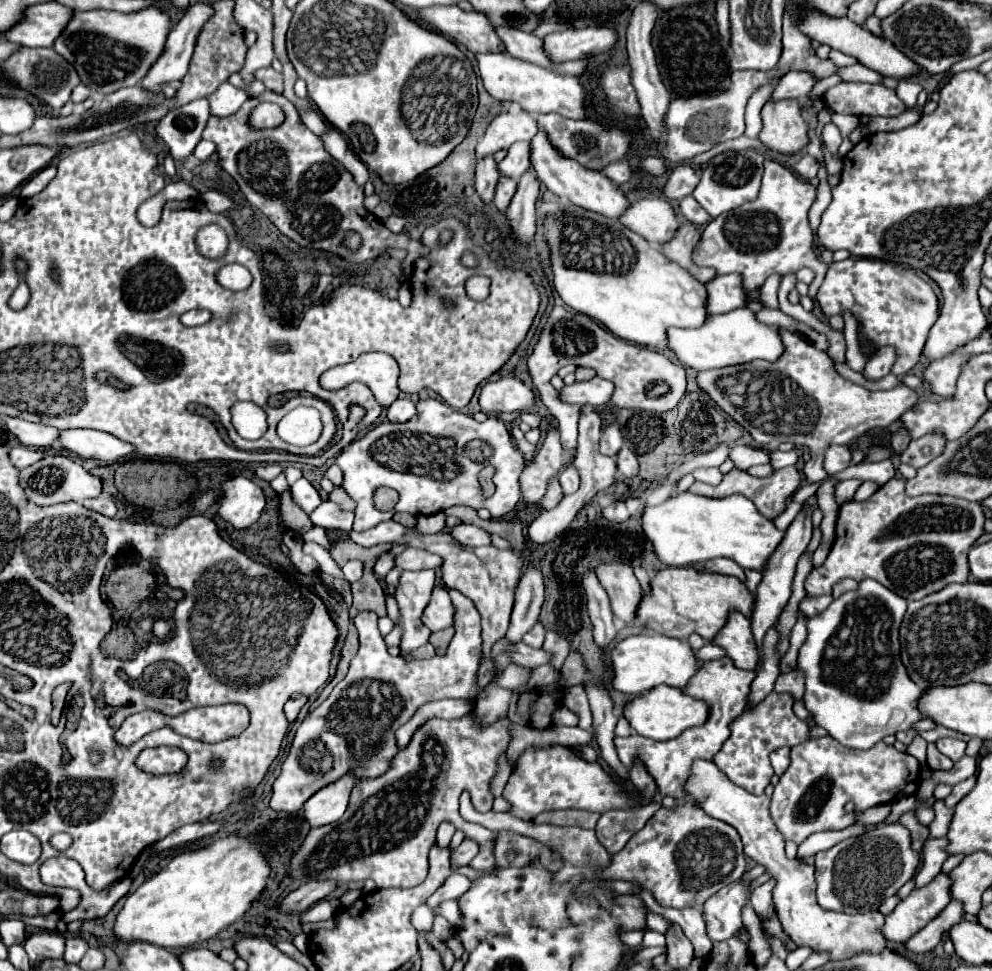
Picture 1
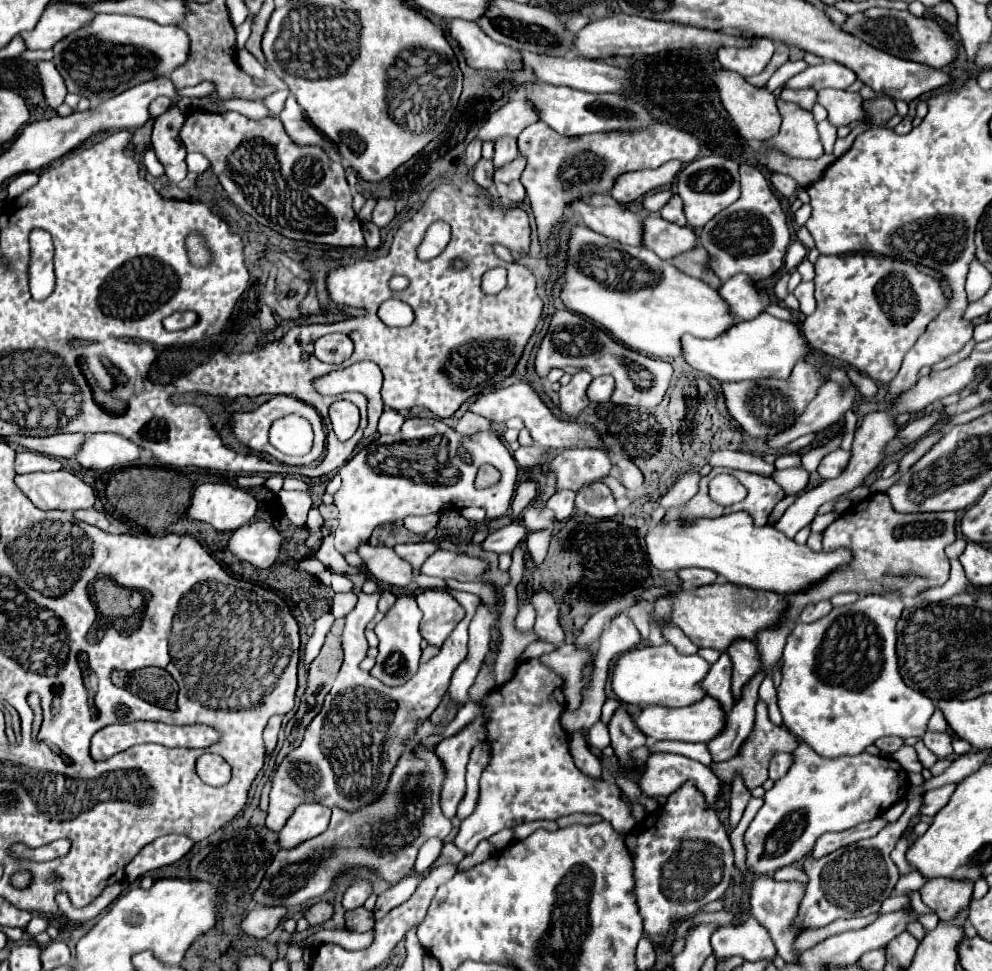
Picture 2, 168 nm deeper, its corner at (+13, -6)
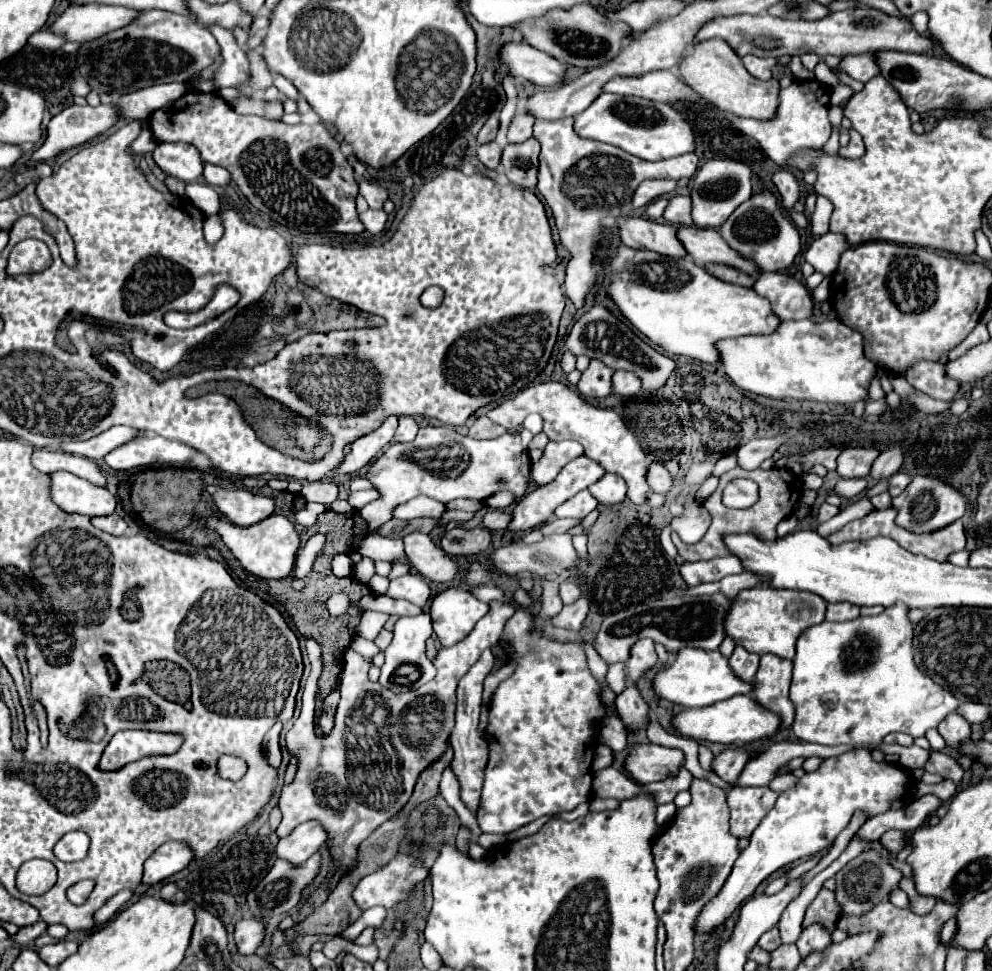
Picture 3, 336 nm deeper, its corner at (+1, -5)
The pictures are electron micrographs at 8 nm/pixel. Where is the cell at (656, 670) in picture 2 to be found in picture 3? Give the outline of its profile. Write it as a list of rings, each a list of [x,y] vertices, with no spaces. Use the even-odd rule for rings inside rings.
[[[685,648],[679,650],[675,664],[657,672],[653,688],[661,698],[667,698],[681,706],[711,706],[719,700],[727,700],[735,694],[747,694],[753,690],[753,682],[745,682],[737,678],[727,662],[727,658],[719,650],[701,650],[701,648]]]

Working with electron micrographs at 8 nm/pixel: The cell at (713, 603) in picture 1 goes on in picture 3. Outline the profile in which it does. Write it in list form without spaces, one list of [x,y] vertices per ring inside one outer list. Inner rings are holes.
[[[757,586],[753,590],[743,590],[733,598],[733,606],[725,618],[727,636],[731,636],[739,646],[755,654],[775,654],[781,658],[795,656],[795,640],[799,634],[825,620],[827,602],[813,592],[799,590],[777,590]]]

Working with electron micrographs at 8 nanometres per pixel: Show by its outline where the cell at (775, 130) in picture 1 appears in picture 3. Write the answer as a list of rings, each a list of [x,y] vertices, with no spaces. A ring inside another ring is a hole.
[[[711,38],[697,42],[693,46],[693,52],[689,52],[679,62],[679,72],[685,84],[689,84],[697,94],[701,94],[711,104],[719,106],[725,112],[733,112],[737,116],[745,118],[757,118],[757,120],[769,120],[773,118],[777,110],[777,94],[779,94],[779,82],[777,78],[763,82],[753,78],[737,52],[723,40],[723,38]]]

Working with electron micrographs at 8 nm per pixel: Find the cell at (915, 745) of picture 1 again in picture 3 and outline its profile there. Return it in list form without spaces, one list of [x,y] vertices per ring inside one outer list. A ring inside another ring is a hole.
[[[891,606],[879,616],[859,616],[849,622],[821,622],[805,630],[797,640],[797,654],[793,658],[791,698],[797,708],[793,732],[803,742],[823,746],[863,746],[881,744],[883,736],[891,732],[905,732],[913,738],[925,736],[929,728],[937,728],[945,714],[957,710],[959,700],[951,690],[935,684],[921,674],[913,660],[913,626],[907,618],[905,606]]]

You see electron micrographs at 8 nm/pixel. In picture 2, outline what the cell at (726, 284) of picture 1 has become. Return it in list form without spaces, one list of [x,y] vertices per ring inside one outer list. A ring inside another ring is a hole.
[[[735,275],[727,279],[717,293],[729,307],[729,315],[737,321],[753,319],[769,305],[769,297],[765,291],[757,291],[755,283],[747,275]]]

